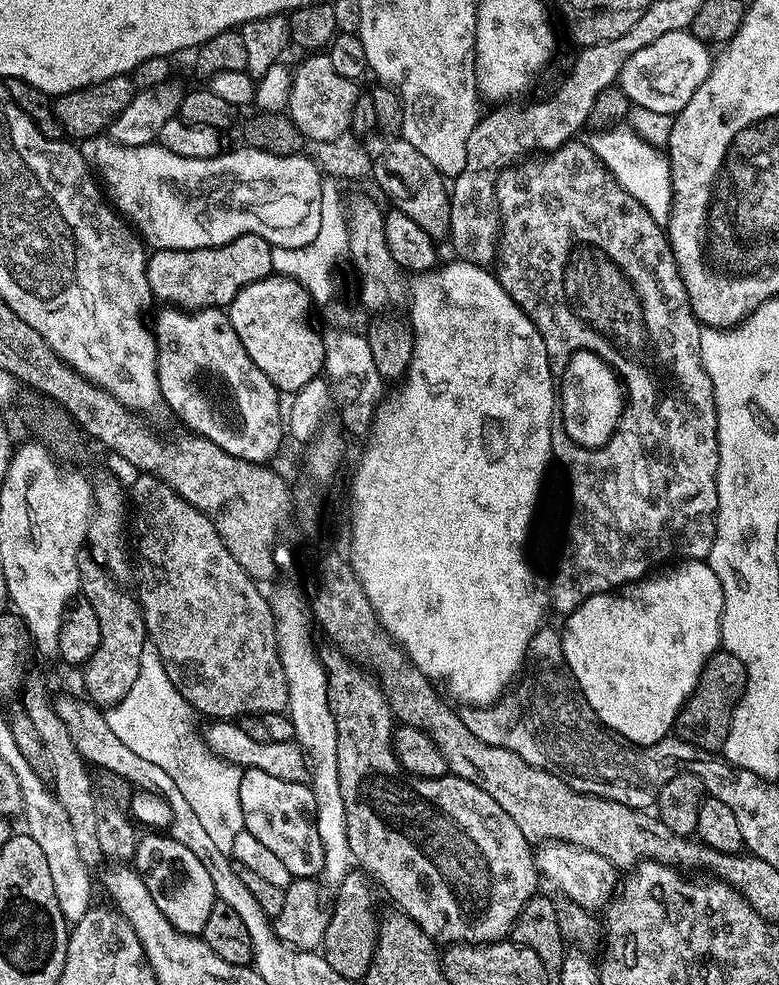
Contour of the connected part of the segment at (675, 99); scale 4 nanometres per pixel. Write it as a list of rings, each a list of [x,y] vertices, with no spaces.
[[[691,31],[662,34],[658,42],[650,42],[650,46],[628,58],[620,71],[618,86],[633,105],[657,111],[658,114],[673,115],[690,102],[694,90],[698,90],[708,77],[714,63],[713,53],[708,52],[711,52],[709,45],[692,35]]]

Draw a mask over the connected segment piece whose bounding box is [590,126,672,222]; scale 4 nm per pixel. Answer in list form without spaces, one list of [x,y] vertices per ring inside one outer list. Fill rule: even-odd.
[[[629,127],[609,130],[595,137],[590,147],[596,151],[600,161],[607,166],[623,188],[646,209],[655,220],[667,221],[672,204],[671,168],[663,151],[653,148],[636,136]],[[621,131],[621,132],[620,132]]]

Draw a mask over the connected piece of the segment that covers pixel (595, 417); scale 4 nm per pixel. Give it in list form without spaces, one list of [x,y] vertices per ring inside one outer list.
[[[582,350],[573,353],[560,379],[558,406],[564,416],[562,427],[576,444],[584,448],[600,448],[616,431],[624,412],[624,388],[619,375],[600,356]]]

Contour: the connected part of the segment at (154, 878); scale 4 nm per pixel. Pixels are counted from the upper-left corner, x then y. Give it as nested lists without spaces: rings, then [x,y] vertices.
[[[169,834],[141,835],[134,859],[134,869],[146,882],[146,890],[150,890],[150,898],[162,914],[179,932],[191,936],[200,936],[206,926],[206,918],[210,918],[210,910],[217,904],[214,884],[209,872],[205,869],[193,851],[176,842]]]

